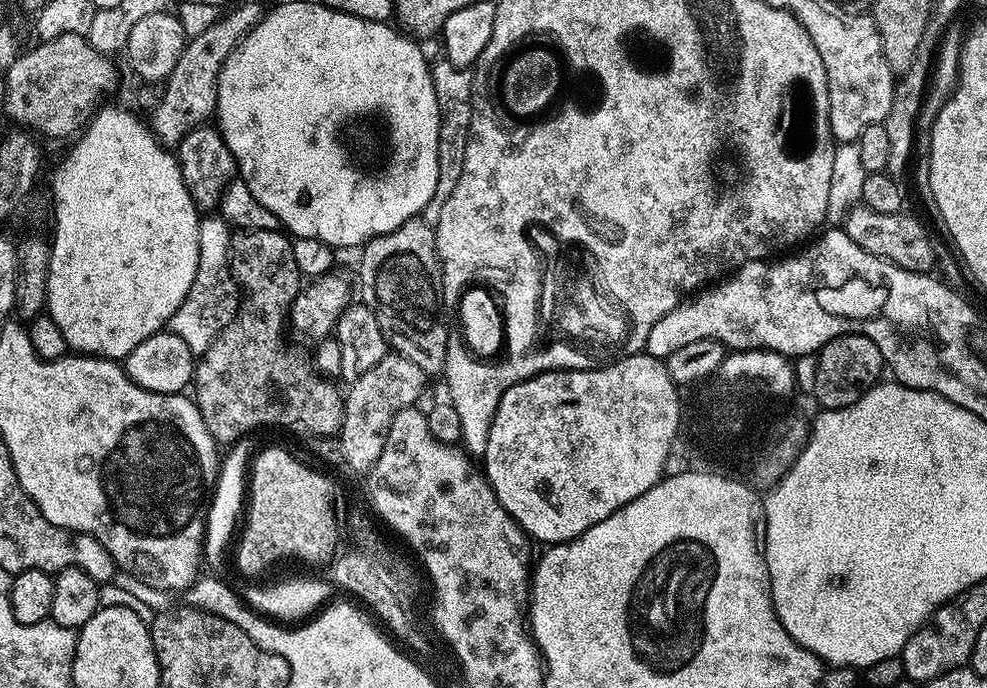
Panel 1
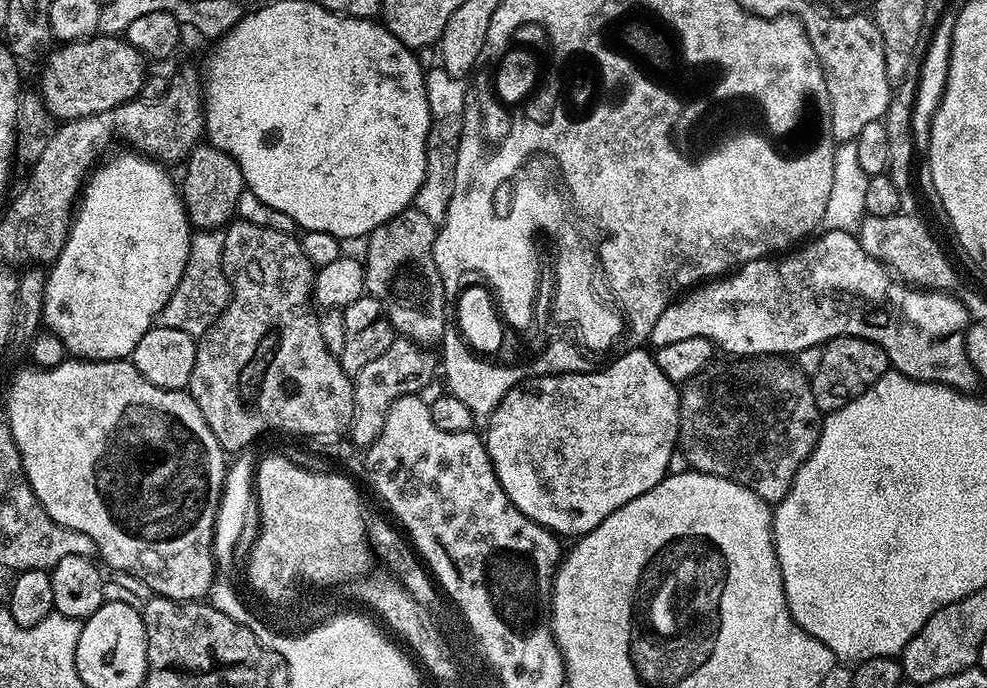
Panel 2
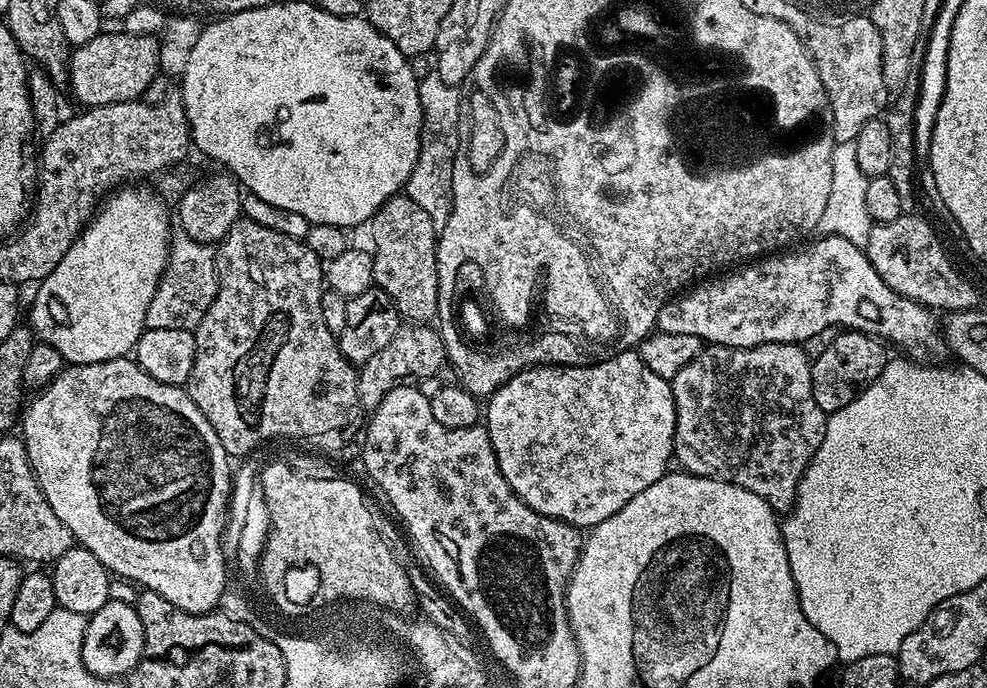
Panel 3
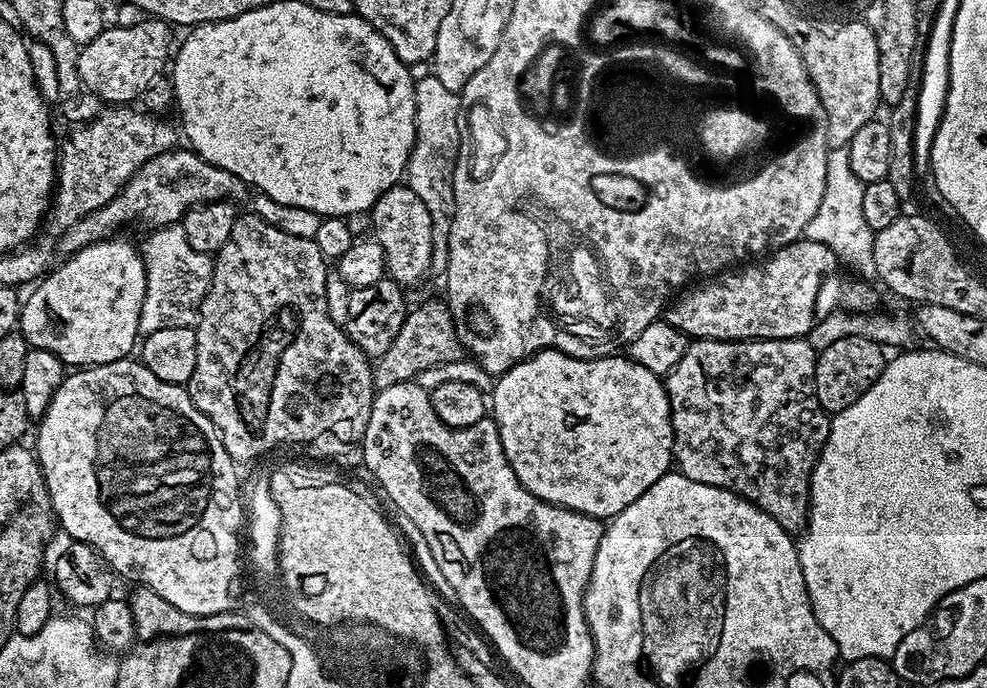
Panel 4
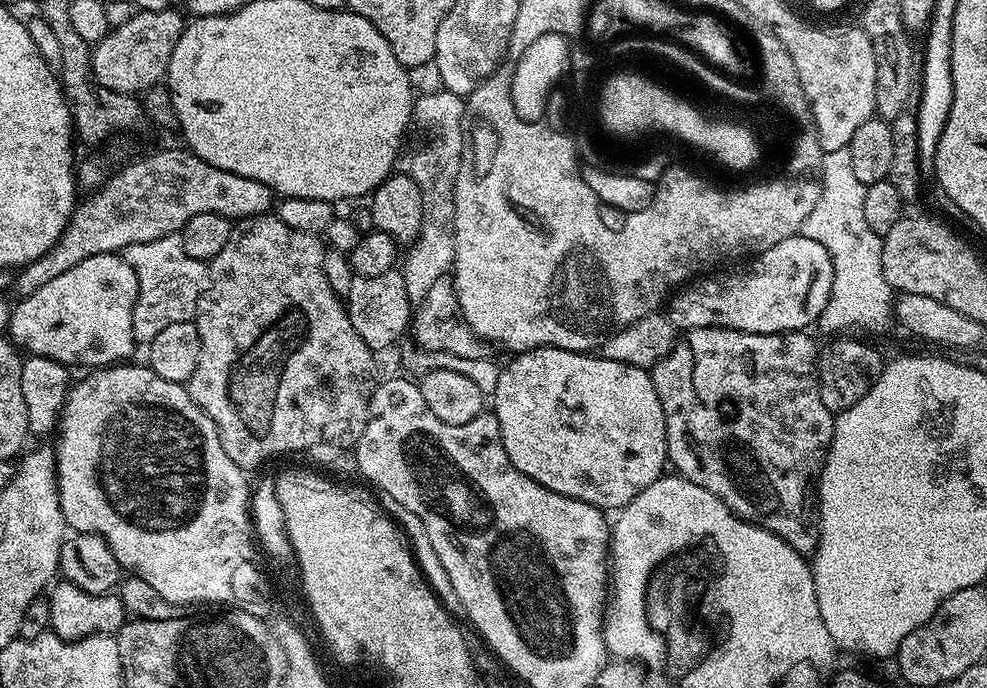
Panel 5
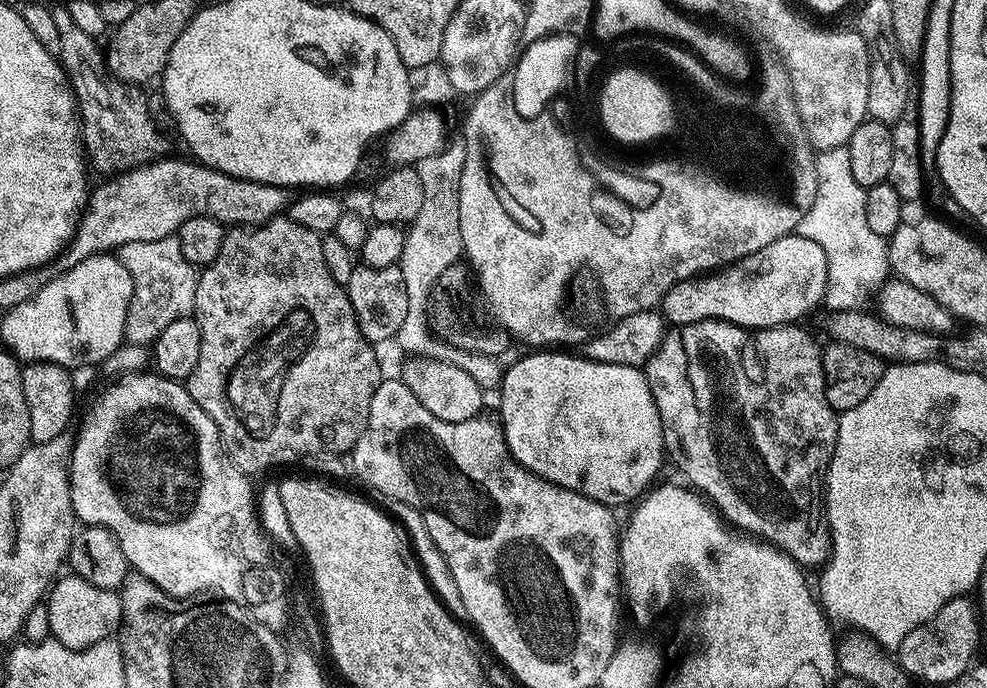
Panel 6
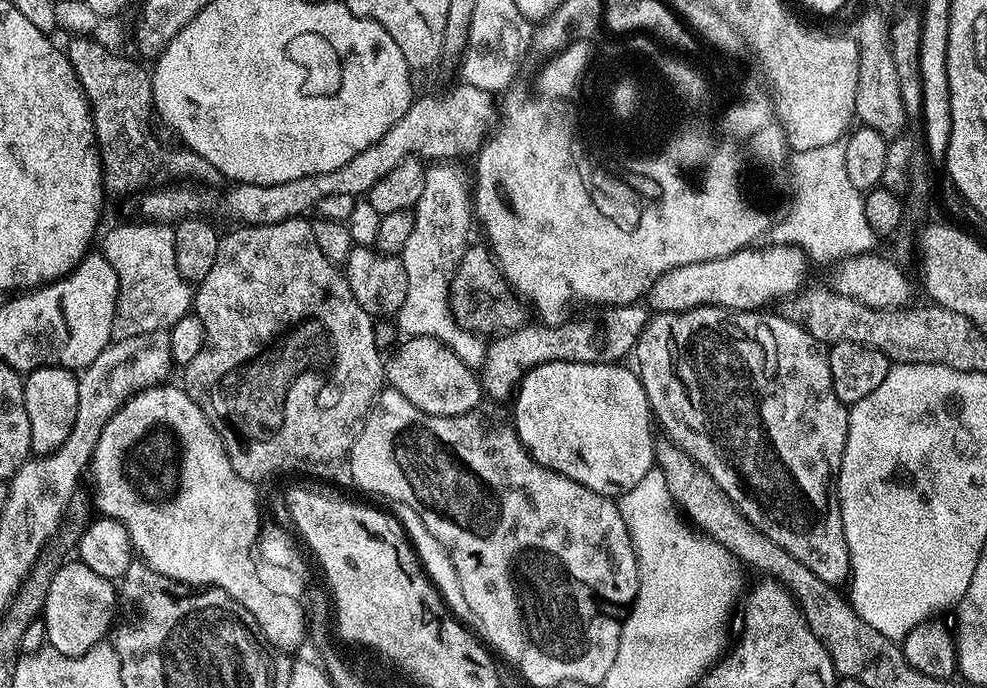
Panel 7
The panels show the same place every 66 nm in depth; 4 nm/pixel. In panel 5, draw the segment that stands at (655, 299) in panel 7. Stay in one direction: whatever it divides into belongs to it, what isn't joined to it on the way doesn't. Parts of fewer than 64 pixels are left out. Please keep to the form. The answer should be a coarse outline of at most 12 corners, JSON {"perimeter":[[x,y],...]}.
{"perimeter":[[797,234],[666,304],[678,330],[808,330],[832,263]]}

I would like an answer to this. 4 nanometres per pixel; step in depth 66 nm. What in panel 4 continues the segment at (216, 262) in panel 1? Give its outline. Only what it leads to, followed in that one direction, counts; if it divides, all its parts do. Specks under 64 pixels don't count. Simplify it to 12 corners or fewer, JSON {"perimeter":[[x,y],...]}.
{"perimeter":[[183,223],[147,234],[140,331],[193,327],[213,257]]}

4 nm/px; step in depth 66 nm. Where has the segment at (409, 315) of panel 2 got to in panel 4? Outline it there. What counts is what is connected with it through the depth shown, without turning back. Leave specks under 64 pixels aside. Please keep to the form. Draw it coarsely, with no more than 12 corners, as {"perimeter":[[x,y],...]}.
{"perimeter":[[407,183],[370,213],[387,275],[416,284],[432,272],[430,210]]}

